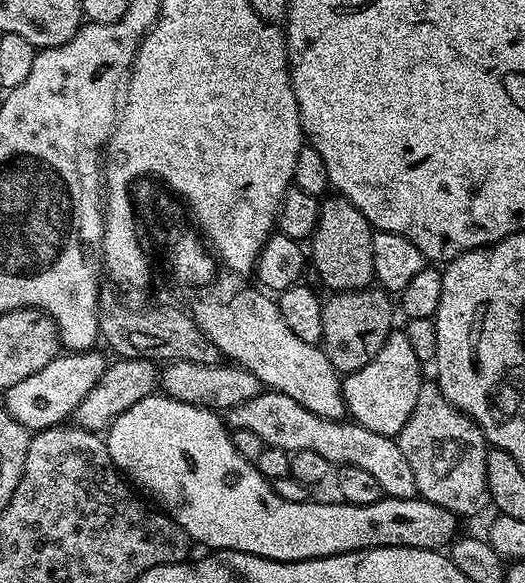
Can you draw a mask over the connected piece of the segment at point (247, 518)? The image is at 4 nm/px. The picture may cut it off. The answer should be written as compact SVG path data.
M154 393L138 405L130 405L106 428L108 452L116 470L123 473L141 492L149 491L160 499L159 506L188 535L193 544L217 551L241 551L283 563L297 563L303 559L321 559L351 551L365 551L371 547L409 547L444 551L457 538L458 517L422 498L374 501L374 505L354 505L343 501L316 503L286 501L278 497L273 484L258 473L255 462L234 449L229 428L217 412L207 407L186 405L186 401Z

